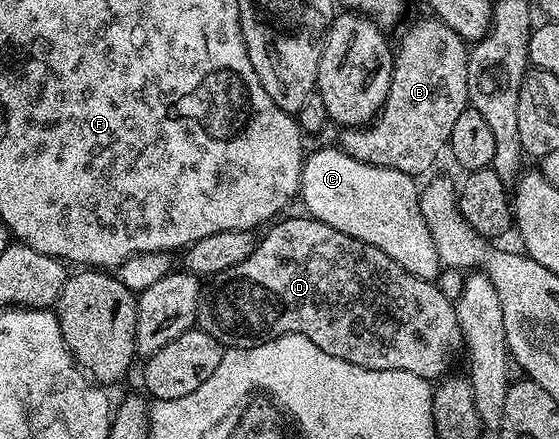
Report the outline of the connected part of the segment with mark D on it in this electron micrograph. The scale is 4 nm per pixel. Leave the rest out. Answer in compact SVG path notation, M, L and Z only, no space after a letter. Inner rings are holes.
M308 215L300 216L270 224L254 253L247 255L243 263L212 278L210 285L213 286L201 294L196 328L211 334L223 346L239 349L250 349L261 341L298 333L311 339L315 347L327 351L327 355L347 359L347 363L355 363L355 367L367 367L371 371L411 371L411 375L436 382L436 377L448 371L453 356L463 349L454 298L443 295L440 284L419 279L399 267L399 263L395 263L391 255L383 255L379 247L343 235L343 231L335 231L335 227L327 227L327 223Z

